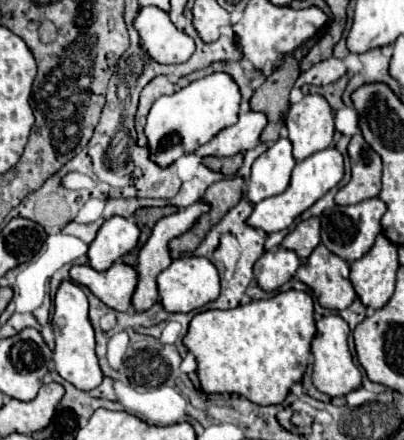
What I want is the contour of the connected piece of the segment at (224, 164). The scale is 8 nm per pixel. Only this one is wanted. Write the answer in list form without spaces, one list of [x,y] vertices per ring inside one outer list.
[[[239,153],[233,157],[203,157],[203,165],[209,167],[211,171],[233,177],[239,171],[239,167],[243,165],[243,155]]]

